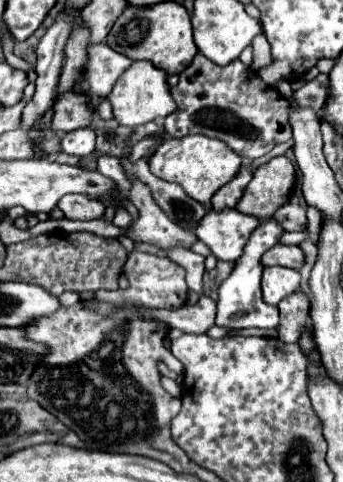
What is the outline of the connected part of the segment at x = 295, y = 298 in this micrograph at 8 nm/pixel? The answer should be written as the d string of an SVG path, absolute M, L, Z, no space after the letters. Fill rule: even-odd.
M294 293L290 299L282 299L278 303L280 309L280 325L278 325L278 337L286 343L294 343L302 335L302 327L306 327L306 321L310 321L310 301L304 293Z

